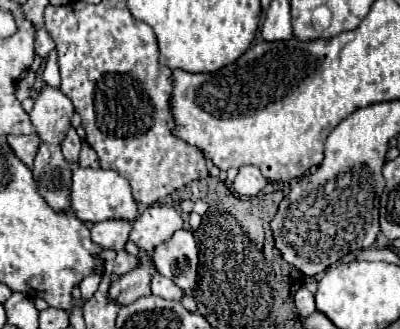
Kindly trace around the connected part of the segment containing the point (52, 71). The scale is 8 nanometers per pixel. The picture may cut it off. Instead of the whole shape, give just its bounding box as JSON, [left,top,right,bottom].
[43,50,59,86]

